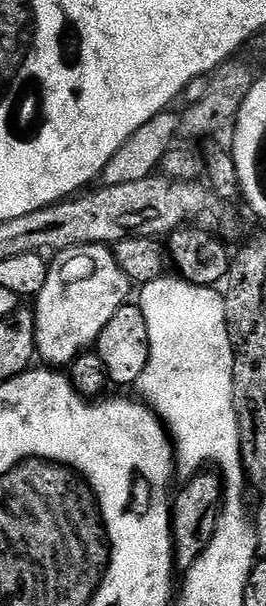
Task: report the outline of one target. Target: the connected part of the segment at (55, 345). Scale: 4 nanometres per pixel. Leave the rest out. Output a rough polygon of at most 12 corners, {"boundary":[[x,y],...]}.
{"boundary":[[106,246],[50,259],[34,299],[51,368],[90,351],[133,283]]}

